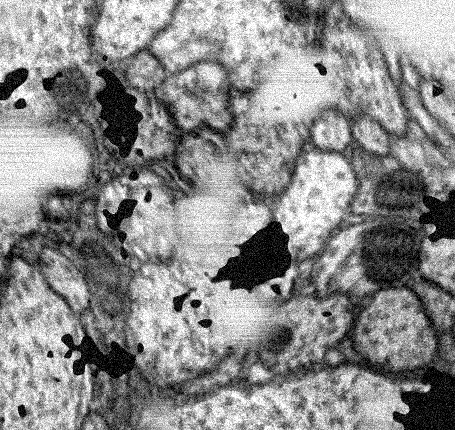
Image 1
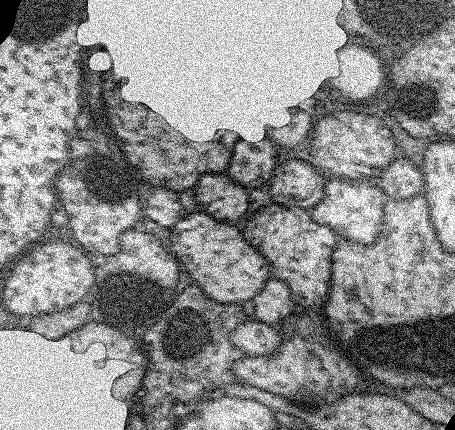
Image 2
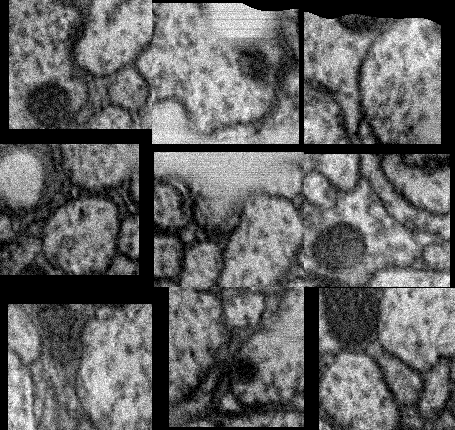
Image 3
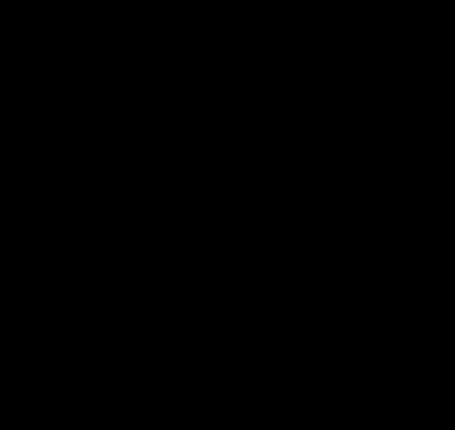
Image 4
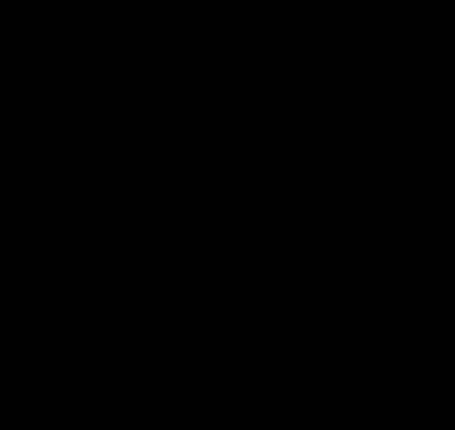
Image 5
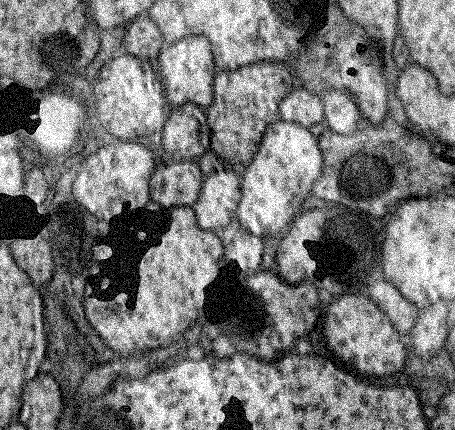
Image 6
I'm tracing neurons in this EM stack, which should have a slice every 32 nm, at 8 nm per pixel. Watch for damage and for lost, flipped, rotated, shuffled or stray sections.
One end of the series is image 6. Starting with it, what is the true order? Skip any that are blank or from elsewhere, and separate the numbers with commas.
6, 2, 1, 3

